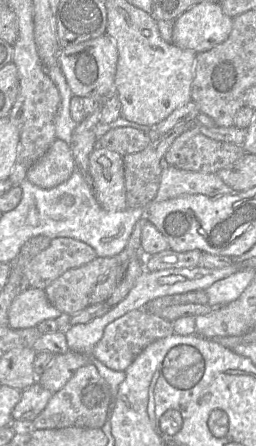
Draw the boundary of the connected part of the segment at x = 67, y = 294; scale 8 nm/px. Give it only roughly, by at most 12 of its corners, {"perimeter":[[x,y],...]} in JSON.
{"perimeter":[[134,226],[126,247],[111,257],[96,257],[56,278],[46,296],[70,316],[90,305],[89,297],[107,271],[125,264],[141,247]]}

